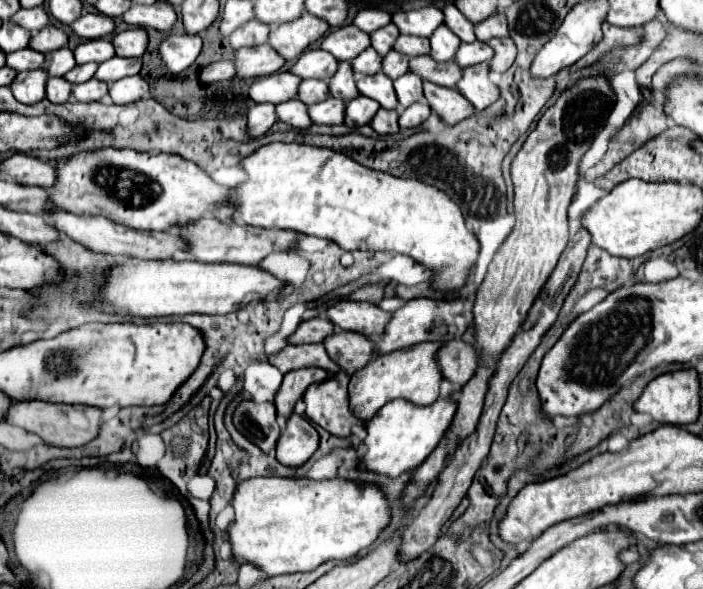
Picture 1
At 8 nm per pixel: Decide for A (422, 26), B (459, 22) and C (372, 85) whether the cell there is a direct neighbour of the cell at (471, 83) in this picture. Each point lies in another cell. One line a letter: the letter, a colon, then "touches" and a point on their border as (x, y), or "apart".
A: apart
B: apart
C: apart

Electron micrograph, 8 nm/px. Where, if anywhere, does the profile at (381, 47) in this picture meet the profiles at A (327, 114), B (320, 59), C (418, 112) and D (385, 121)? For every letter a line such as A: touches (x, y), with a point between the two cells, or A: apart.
A: apart
B: apart
C: apart
D: apart

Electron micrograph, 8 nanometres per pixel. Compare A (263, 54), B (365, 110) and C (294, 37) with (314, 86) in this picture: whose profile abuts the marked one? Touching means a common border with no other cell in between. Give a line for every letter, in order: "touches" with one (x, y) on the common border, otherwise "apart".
A: apart
B: apart
C: apart

